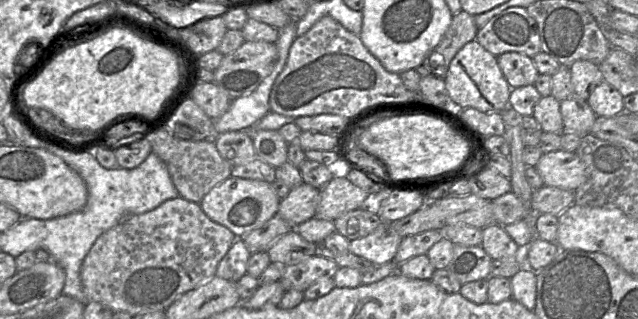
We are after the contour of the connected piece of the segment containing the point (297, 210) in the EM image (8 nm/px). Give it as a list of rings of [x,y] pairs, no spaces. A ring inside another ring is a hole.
[[[301,183],[280,201],[277,215],[296,229],[300,224],[315,217],[319,193],[320,189]]]

